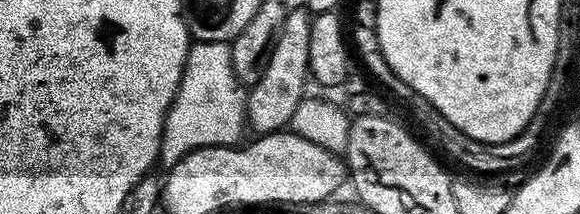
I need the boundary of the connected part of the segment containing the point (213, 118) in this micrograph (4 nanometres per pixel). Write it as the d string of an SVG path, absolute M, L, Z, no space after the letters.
M193 42L188 49L180 87L164 119L159 162L169 169L199 147L239 144L243 131L246 131L246 91L232 68L231 46L228 43Z

